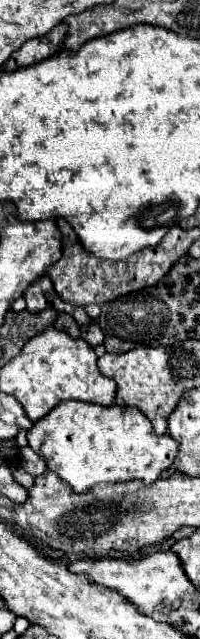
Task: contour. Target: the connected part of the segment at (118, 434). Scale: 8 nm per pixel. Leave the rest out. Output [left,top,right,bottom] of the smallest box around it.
[28,401,178,493]

